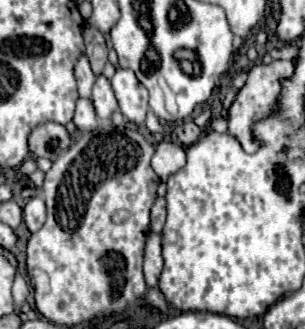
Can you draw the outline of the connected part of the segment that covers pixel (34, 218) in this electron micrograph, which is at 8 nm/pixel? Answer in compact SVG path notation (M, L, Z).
M32 198L24 206L22 220L30 232L38 232L46 220L46 204L42 198Z

